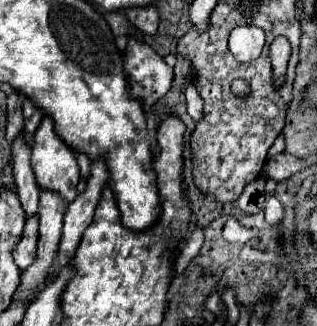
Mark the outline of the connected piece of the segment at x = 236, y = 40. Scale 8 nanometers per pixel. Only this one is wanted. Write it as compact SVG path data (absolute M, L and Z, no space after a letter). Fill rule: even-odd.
M255 25L236 27L230 35L228 47L238 61L242 61L242 63L254 61L264 47L264 33Z

